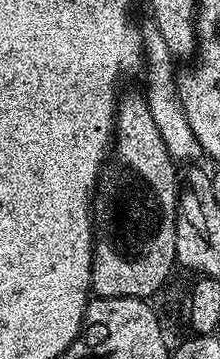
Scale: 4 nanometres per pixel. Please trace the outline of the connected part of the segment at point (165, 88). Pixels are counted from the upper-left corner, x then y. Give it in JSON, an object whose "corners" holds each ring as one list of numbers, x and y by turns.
{"corners":[[154,21,147,22,141,22,139,28,140,38,146,52,146,71,148,67,148,91,146,90,146,98,148,100,148,108,150,109,150,117,154,117,154,126,157,127,162,141,166,141,166,149,170,153,172,160,199,160,196,158,201,158,202,152,198,145,198,137,194,137,194,129,190,129,190,121,186,121,186,113,182,109,182,101,178,93,177,60,173,56,166,37,162,37,158,25]]}

